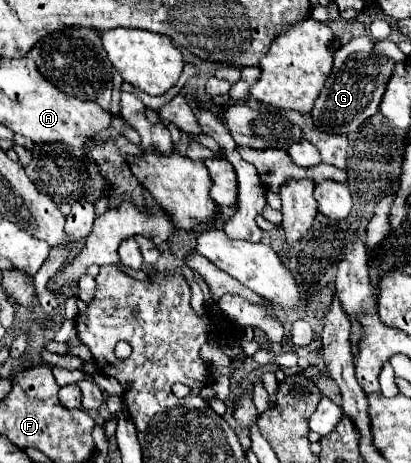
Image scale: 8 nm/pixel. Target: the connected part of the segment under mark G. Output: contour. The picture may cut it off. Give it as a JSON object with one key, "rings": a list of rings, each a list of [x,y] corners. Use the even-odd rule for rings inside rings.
{"rings":[[[353,37],[349,43],[335,51],[333,71],[323,87],[323,131],[327,133],[349,133],[357,131],[371,115],[375,115],[381,97],[385,93],[387,79],[391,77],[395,61],[379,57],[373,51],[369,37]]]}

